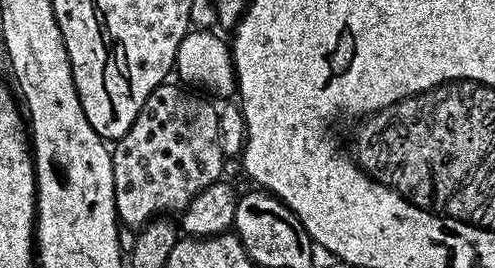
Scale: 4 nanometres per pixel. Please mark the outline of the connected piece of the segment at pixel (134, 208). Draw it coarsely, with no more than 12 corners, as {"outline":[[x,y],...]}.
{"outline":[[173,82],[112,147],[127,228],[223,178],[217,109]]}

